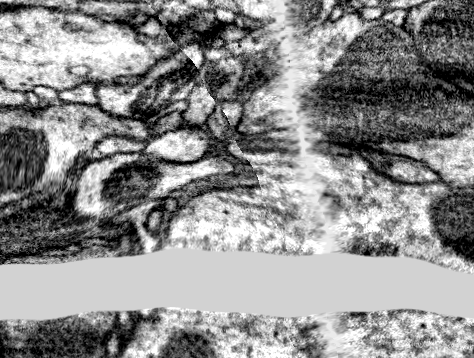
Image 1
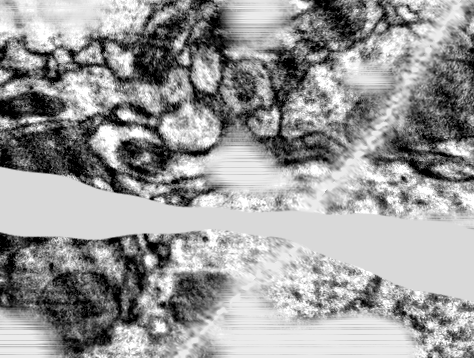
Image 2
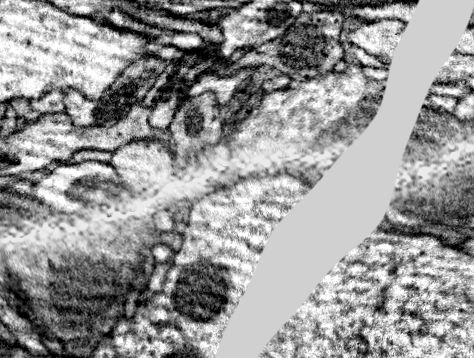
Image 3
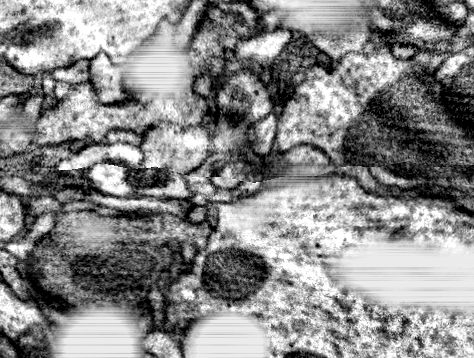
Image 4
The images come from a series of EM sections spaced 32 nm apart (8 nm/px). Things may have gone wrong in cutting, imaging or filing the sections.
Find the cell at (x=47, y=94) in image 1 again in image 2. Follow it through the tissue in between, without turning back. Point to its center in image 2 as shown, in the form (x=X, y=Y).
(x=64, y=57)

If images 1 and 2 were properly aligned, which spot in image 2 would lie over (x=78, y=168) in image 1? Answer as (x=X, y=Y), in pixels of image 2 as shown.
(x=96, y=121)

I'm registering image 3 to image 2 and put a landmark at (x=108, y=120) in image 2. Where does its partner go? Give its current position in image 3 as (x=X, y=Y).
(x=63, y=163)

